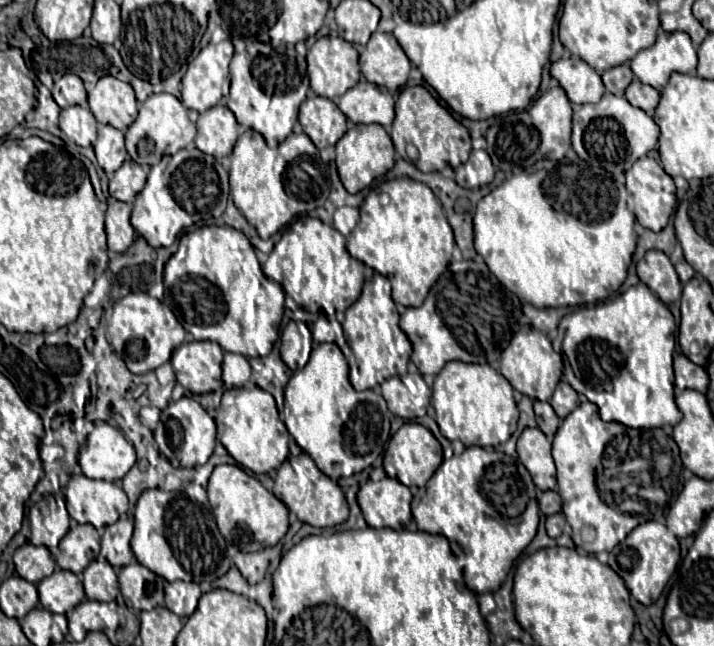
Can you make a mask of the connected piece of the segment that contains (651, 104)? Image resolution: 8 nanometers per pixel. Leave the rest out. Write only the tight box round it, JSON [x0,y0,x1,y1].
[626,78,660,116]

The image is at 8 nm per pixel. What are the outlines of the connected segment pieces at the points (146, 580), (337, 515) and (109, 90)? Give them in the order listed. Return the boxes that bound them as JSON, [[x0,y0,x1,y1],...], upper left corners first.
[[118,562,164,610],[274,453,348,528],[88,76,136,132]]

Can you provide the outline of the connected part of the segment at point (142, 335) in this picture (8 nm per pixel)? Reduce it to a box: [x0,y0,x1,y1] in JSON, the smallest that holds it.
[106,292,186,374]

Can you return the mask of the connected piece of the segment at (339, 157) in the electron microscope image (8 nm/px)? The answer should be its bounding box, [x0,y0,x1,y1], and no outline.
[336,124,394,192]

